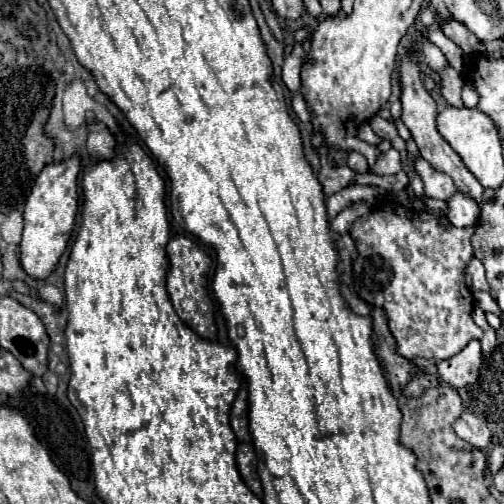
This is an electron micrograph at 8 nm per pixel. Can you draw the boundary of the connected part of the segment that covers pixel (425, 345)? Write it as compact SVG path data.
M381 203L367 217L359 217L349 235L357 247L357 259L353 261L353 287L355 293L369 305L383 307L387 313L387 325L397 341L397 353L411 357L425 357L433 361L449 359L457 355L469 339L483 337L483 331L473 323L473 295L465 285L465 265L473 257L471 249L473 227L445 227L439 223L439 215L421 211L417 217L403 205Z

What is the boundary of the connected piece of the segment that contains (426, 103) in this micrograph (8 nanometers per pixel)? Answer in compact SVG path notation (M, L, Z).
M407 49L405 55L401 57L401 67L399 67L399 83L401 83L401 105L402 114L401 120L405 123L405 126L415 143L419 145L419 153L423 159L427 159L435 169L447 173L453 181L455 181L455 187L459 191L465 191L467 195L471 195L473 199L481 201L481 193L483 193L483 187L481 183L473 177L473 173L465 167L465 163L461 161L461 157L451 149L451 145L441 137L441 133L437 131L437 125L435 125L435 119L437 119L437 103L433 101L433 97L427 93L427 89L423 87L423 81L421 81L421 65L419 65L419 59L417 59L417 53L413 49Z

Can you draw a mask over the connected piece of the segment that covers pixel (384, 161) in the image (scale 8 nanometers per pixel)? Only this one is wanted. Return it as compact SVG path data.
M391 147L383 155L379 155L377 163L371 167L371 171L379 173L379 175L393 175L393 173L401 171L401 155L399 155L399 151L395 151Z

